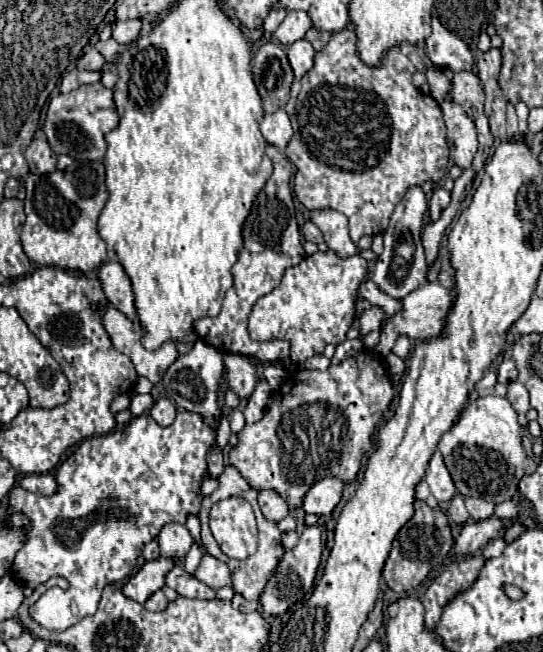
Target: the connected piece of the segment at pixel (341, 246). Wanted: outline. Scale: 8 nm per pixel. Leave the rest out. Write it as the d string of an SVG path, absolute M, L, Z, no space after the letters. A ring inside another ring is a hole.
M313 210L311 222L321 228L325 236L325 244L329 250L333 250L339 258L347 256L359 256L359 246L349 238L349 226L347 218L341 212L335 210Z

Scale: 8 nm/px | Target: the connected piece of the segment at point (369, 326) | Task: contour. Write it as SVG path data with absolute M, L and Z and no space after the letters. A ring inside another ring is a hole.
M371 306L369 310L363 312L363 316L359 318L361 322L361 332L367 334L371 330L379 330L381 324L383 324L383 318L385 318L385 312L381 310L381 306Z

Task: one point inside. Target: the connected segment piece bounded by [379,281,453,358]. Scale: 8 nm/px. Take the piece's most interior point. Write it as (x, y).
(422, 315)

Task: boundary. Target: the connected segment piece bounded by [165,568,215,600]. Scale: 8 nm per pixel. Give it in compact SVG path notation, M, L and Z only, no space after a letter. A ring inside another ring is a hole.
M173 568L167 578L165 584L171 586L173 590L177 590L181 596L185 598L215 598L215 590L207 588L203 582L199 582L193 574L185 572L183 568Z

